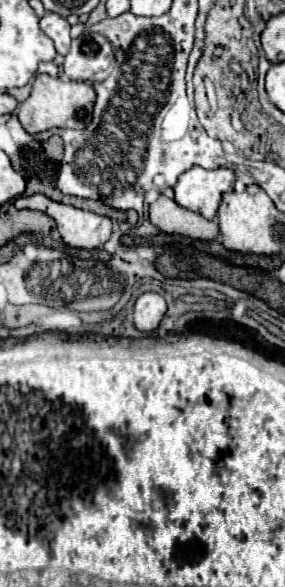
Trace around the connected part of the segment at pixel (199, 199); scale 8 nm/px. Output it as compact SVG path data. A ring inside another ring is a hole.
M191 167L185 171L175 185L175 201L191 209L205 219L213 219L217 215L221 195L225 191L233 191L235 173L227 167L219 167L207 171L203 167Z

